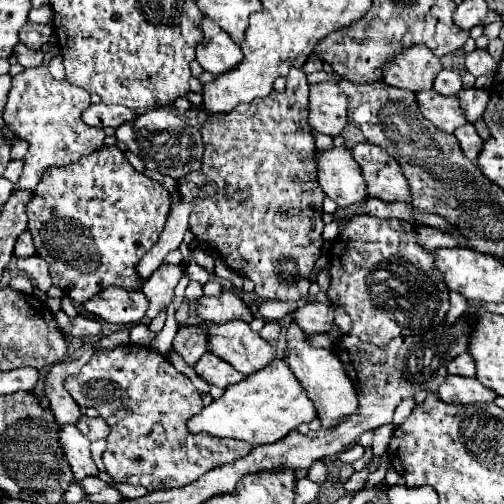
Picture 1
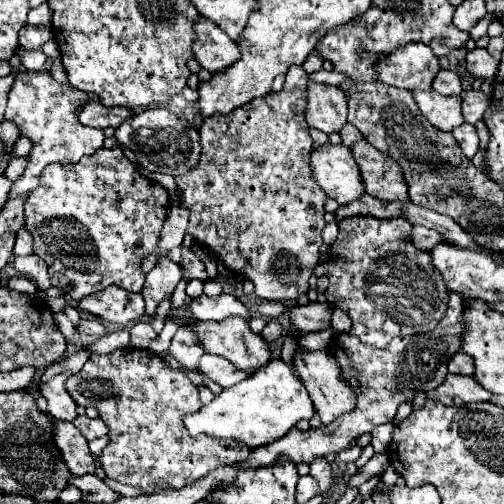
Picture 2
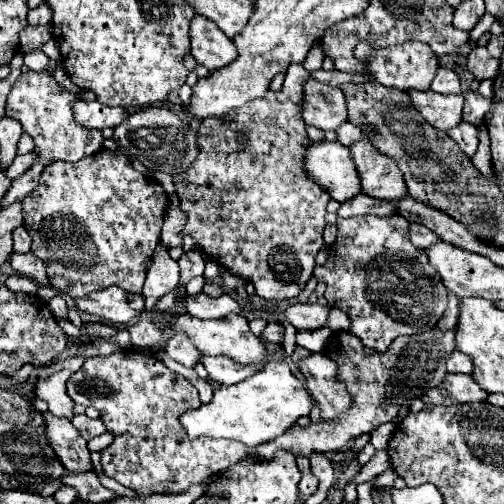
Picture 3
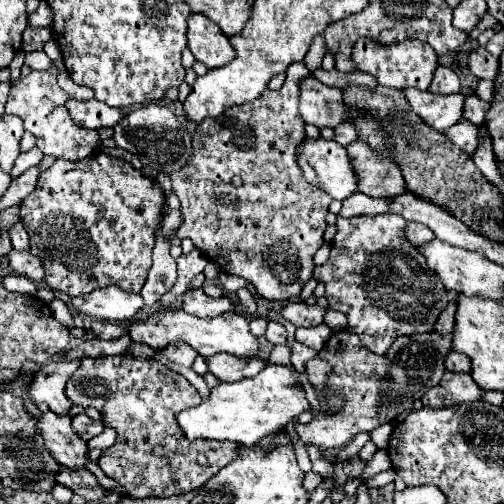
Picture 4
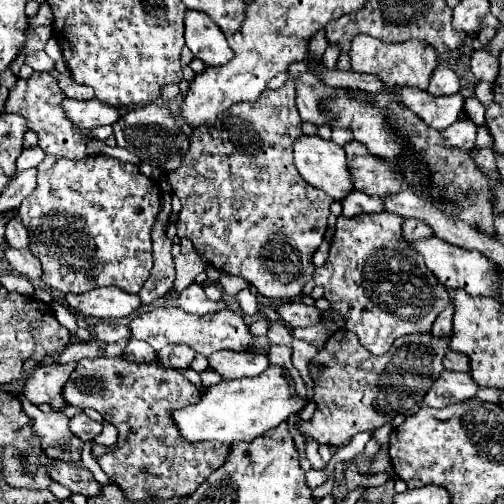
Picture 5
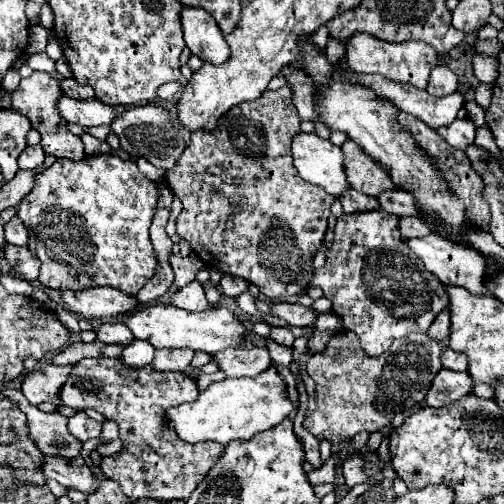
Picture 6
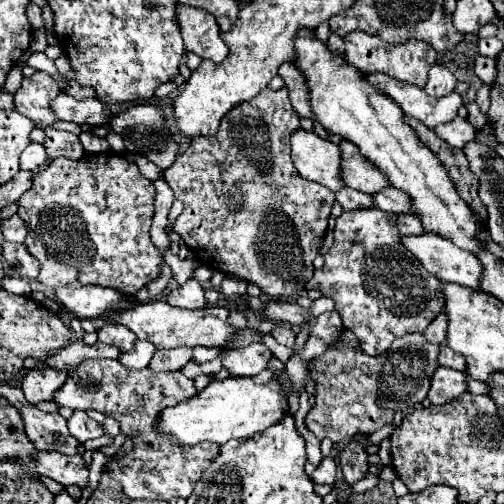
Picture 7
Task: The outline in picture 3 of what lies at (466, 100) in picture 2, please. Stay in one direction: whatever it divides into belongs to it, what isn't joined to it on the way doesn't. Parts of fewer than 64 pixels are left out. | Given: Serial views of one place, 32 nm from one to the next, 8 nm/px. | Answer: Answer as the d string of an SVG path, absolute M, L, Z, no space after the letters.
M472 90L462 92L462 96L464 96L464 122L470 122L474 126L480 124L484 120L484 114L490 108L490 100Z

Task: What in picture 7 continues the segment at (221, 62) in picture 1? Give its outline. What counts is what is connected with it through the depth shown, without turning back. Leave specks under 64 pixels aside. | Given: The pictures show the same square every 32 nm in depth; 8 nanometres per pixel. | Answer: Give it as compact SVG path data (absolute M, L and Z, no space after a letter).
M178 6L178 24L186 50L216 64L228 56L228 46L220 38L220 28L210 12L192 6Z

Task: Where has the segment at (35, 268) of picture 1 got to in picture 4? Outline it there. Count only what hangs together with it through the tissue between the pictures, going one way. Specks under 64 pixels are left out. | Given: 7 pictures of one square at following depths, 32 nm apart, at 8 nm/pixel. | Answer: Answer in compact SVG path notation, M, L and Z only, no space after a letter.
M12 250L8 254L8 262L10 262L12 270L16 270L18 274L22 274L34 282L44 282L44 266L38 260L38 256L32 256L30 252Z

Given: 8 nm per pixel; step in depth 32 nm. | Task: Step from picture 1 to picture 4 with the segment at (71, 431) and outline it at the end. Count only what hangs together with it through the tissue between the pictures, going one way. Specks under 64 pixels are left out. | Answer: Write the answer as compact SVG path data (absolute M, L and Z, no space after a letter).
M26 400L28 412L38 418L40 432L54 460L70 470L80 470L86 466L86 442L72 430L70 416L56 416L54 412L42 414L32 400Z

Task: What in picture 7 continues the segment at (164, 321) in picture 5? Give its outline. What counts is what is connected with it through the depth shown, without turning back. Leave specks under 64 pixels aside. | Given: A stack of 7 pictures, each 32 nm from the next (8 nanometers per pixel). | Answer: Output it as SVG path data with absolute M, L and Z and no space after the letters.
M132 298L132 308L128 312L112 314L112 320L130 328L138 340L148 340L156 348L178 348L178 346L204 346L204 348L230 348L236 340L236 328L230 324L230 310L224 306L208 306L200 312L188 312L170 306L168 302L156 300L142 304Z

